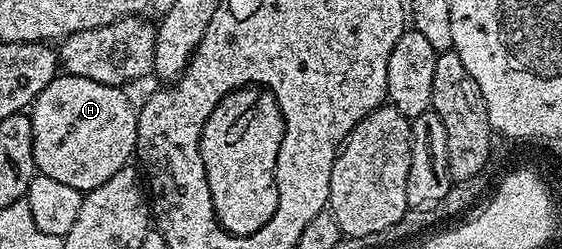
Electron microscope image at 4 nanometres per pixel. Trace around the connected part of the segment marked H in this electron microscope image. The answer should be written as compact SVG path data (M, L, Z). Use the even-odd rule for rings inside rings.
M66 73L56 74L55 79L49 81L49 85L45 85L45 89L41 89L41 93L35 98L34 103L29 108L31 124L33 125L33 157L35 158L36 172L45 177L53 178L55 181L61 181L62 184L69 185L72 189L86 193L97 189L97 185L105 185L105 181L109 181L109 177L113 177L113 173L117 173L121 168L128 166L132 162L135 153L139 116L136 104L131 104L131 99L125 92L126 90L123 87L101 85L101 81L89 81L89 77L77 77L76 75Z

